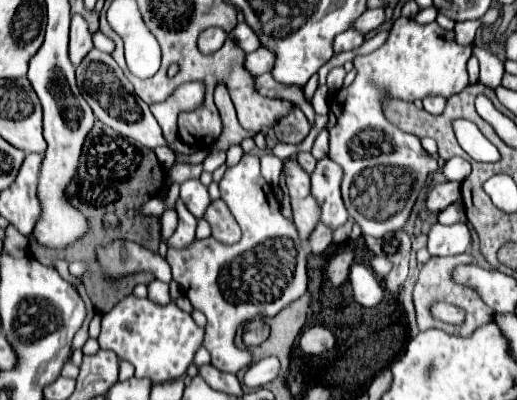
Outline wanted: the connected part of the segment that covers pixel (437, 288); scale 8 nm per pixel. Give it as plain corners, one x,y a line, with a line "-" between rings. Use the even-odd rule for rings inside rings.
462,253
462,255
454,255
454,257
432,257
422,269
420,269
420,279
414,287
414,305
416,305
416,315
418,315
418,327
420,331
426,331
430,327
442,329
446,333
454,333
454,335
470,335
476,327
480,327
482,323
488,323
494,319
494,311
490,311
490,307
486,307
486,303
482,303
482,297
478,295
478,291
470,291
470,287
458,287
458,283
454,283
454,267
458,265
466,265
466,263
474,263
476,259
470,253
-
428,301
446,301
452,303
456,307
462,307
466,311
466,319
462,323
462,327
454,327
450,323
442,323
438,319
434,319
428,311

